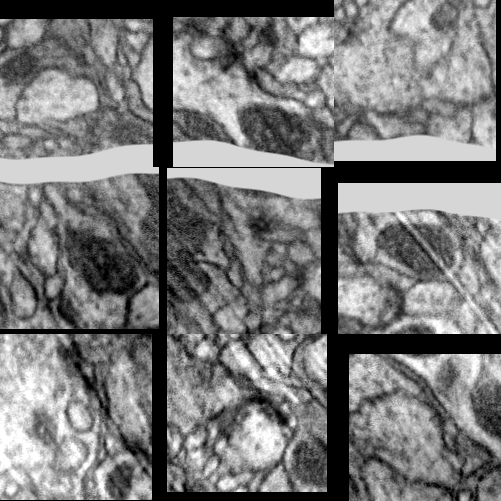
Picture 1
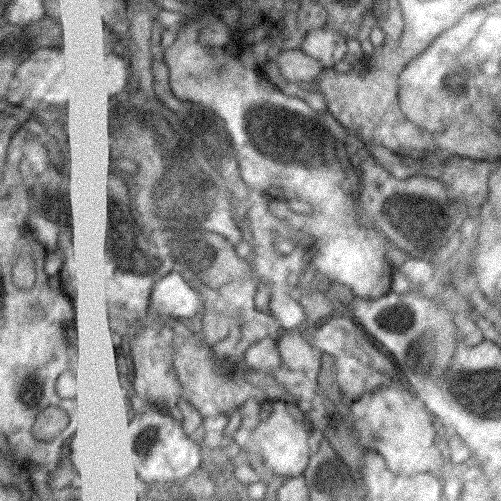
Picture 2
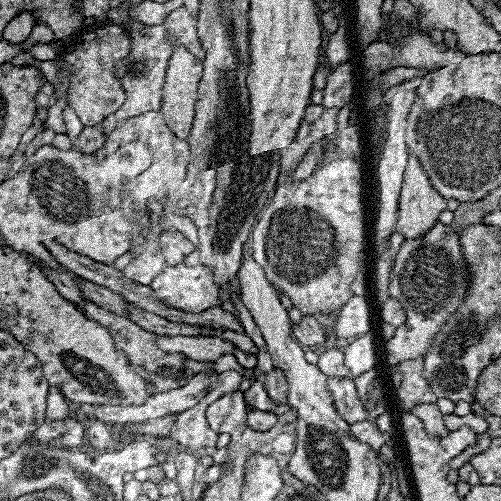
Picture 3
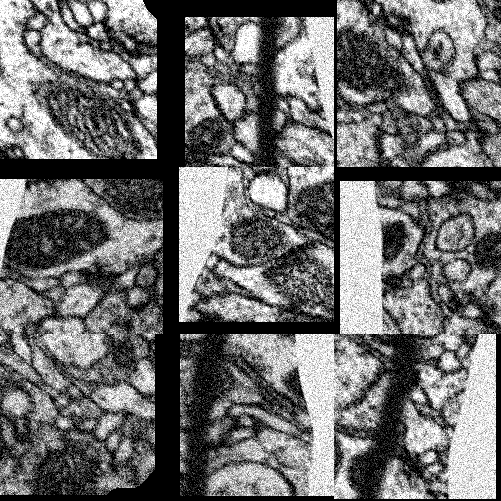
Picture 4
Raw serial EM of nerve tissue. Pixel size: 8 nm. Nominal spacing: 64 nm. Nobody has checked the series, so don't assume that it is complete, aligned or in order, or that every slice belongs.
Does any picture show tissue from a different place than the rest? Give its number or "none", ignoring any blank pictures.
3

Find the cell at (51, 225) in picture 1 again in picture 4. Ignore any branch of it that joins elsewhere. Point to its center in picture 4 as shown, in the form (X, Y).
(393, 38)

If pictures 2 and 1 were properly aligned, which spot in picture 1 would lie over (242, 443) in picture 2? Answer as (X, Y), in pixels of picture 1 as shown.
(221, 454)

